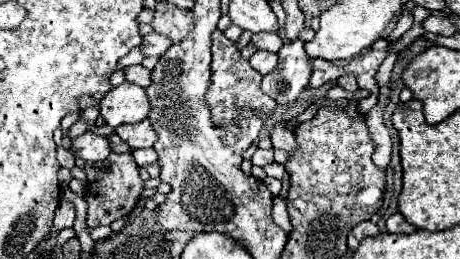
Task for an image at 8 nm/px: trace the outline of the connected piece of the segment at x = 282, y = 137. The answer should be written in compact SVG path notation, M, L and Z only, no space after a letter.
M275 124L275 126L273 126L273 130L271 130L271 140L273 140L273 148L281 148L281 150L285 150L285 152L291 152L291 150L297 148L293 132L291 132L287 126L283 126L283 124Z

